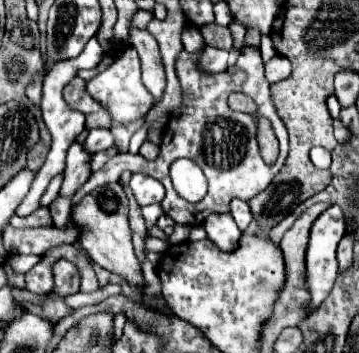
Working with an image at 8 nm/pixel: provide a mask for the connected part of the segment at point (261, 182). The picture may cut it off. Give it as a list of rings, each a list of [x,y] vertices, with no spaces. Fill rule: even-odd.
[[[243,48],[239,60],[229,66],[223,74],[209,74],[209,72],[201,72],[199,58],[201,52],[189,54],[185,50],[181,50],[181,54],[177,56],[175,62],[175,70],[177,70],[177,78],[181,82],[183,88],[183,100],[179,106],[179,112],[173,112],[169,118],[169,124],[163,130],[163,142],[161,142],[161,154],[157,160],[149,162],[143,156],[131,156],[127,154],[117,154],[115,158],[111,158],[101,170],[93,172],[91,178],[87,180],[85,186],[81,186],[73,198],[71,204],[77,206],[79,200],[83,196],[87,196],[91,190],[95,190],[101,184],[109,184],[109,182],[117,182],[117,178],[121,176],[123,170],[129,172],[141,172],[141,174],[149,174],[151,178],[159,180],[167,194],[173,188],[171,186],[171,178],[169,178],[169,166],[177,160],[177,158],[189,158],[193,162],[197,162],[201,166],[201,170],[205,172],[207,180],[209,180],[209,192],[205,196],[205,200],[201,200],[199,204],[189,204],[187,200],[177,198],[163,198],[161,206],[163,212],[167,216],[171,216],[177,224],[189,224],[189,226],[199,226],[205,222],[205,218],[209,214],[221,214],[221,212],[229,212],[229,204],[233,198],[241,198],[241,200],[251,200],[253,196],[257,196],[259,192],[263,192],[269,182],[275,178],[275,174],[281,170],[281,166],[285,164],[287,158],[287,128],[281,122],[275,104],[271,100],[271,92],[269,92],[269,82],[265,80],[263,74],[263,60],[259,50],[255,48]],[[231,92],[243,92],[247,96],[251,96],[257,104],[257,110],[261,116],[265,116],[267,120],[271,120],[277,140],[279,140],[279,158],[275,164],[265,164],[261,154],[259,154],[259,146],[255,140],[255,122],[251,120],[251,116],[247,114],[239,114],[239,112],[231,112],[227,106],[227,96]]]

